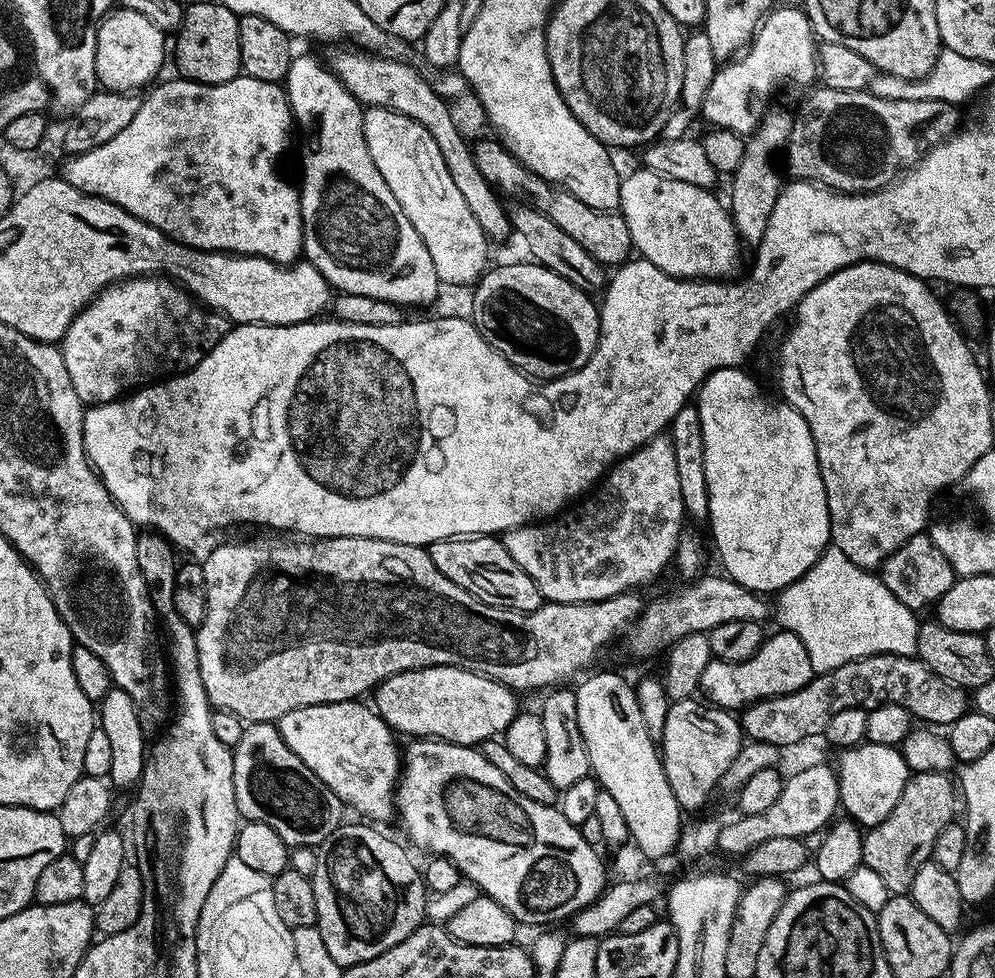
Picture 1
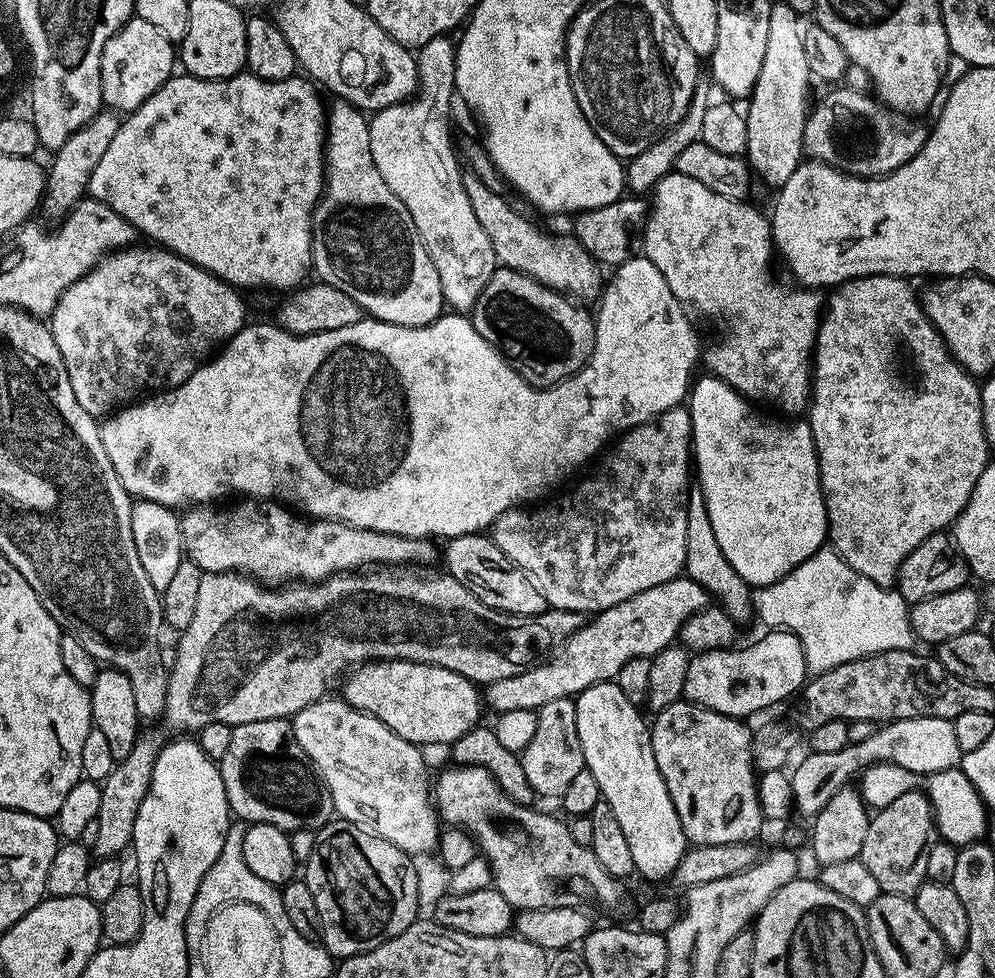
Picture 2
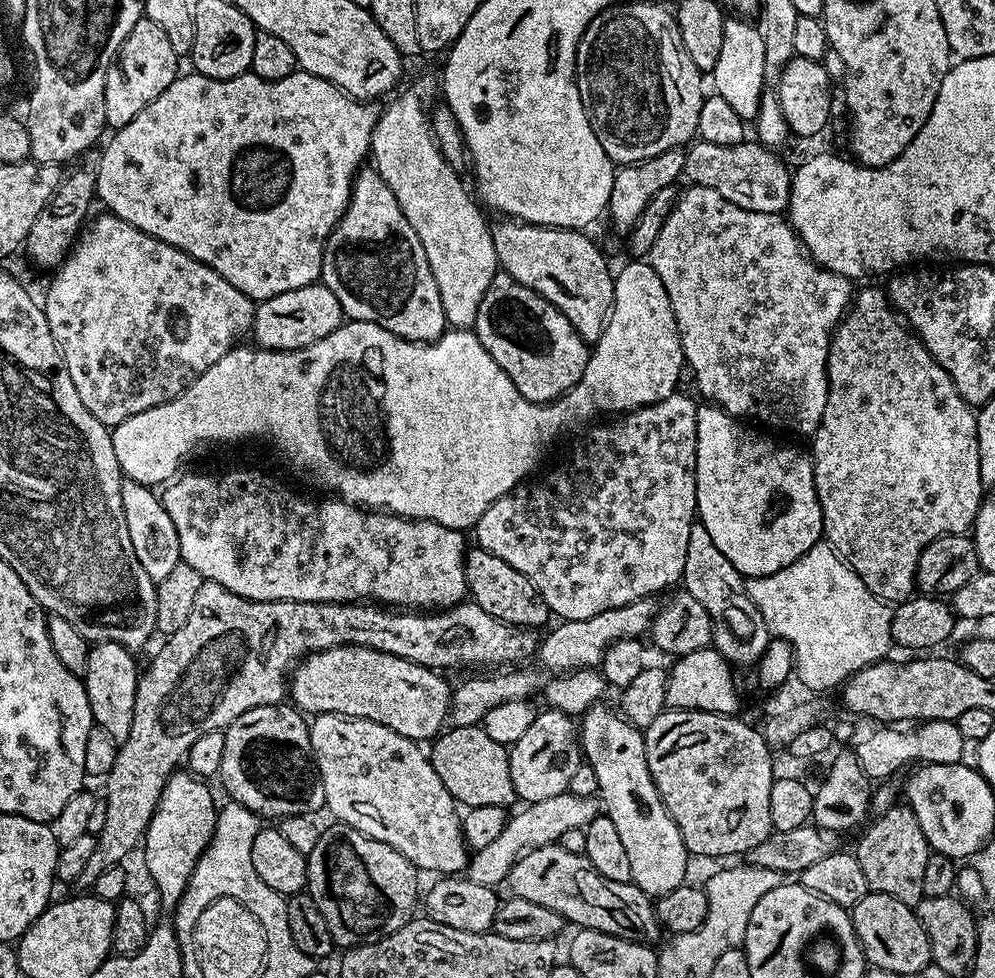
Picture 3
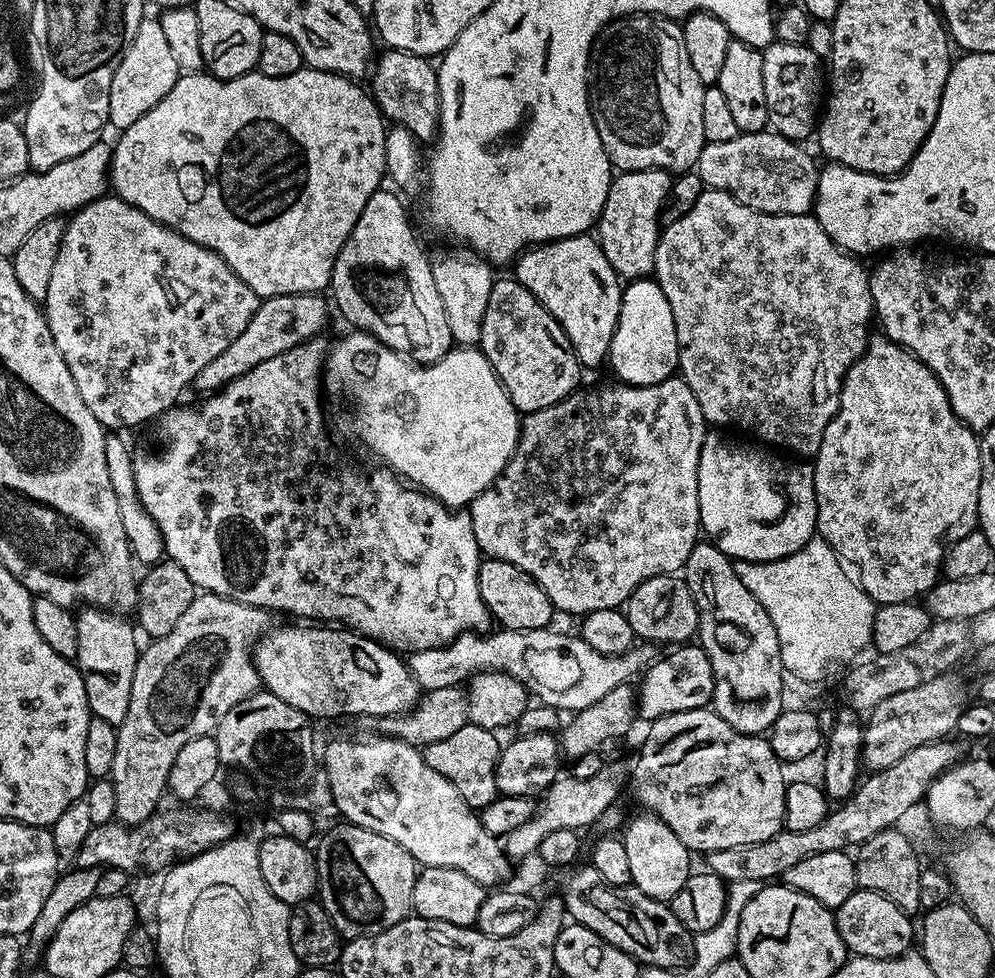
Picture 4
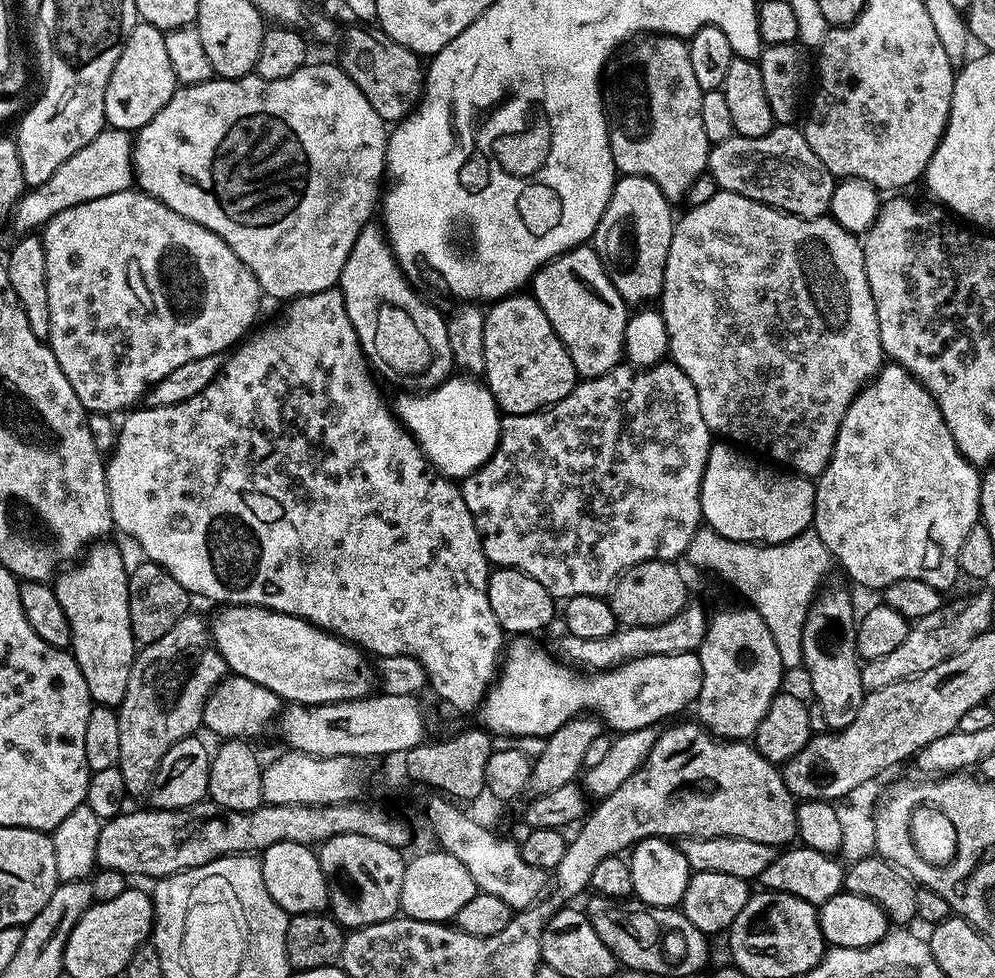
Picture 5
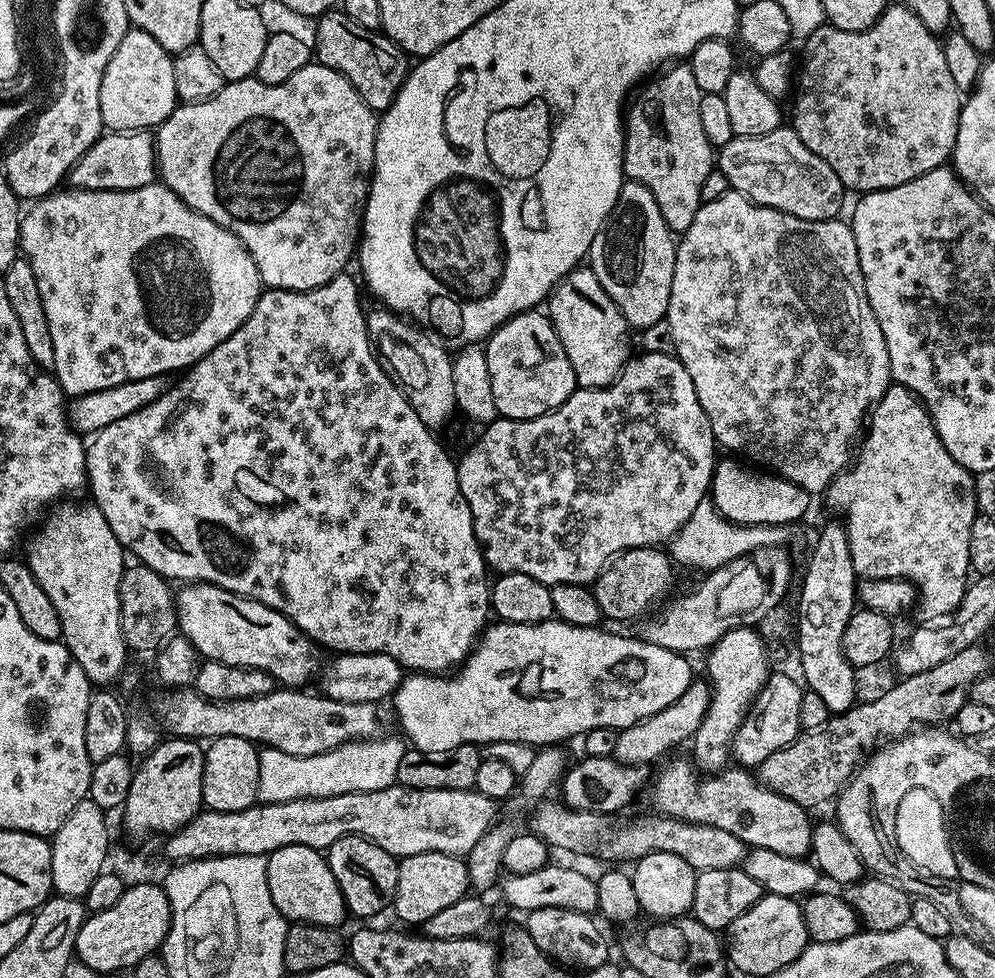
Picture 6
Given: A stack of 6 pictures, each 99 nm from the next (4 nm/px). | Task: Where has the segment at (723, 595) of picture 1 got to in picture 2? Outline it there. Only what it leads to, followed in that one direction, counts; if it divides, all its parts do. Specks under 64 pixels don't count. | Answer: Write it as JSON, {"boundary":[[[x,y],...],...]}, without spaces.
{"boundary":[[[686,574],[662,582],[662,586],[650,586],[650,590],[642,590],[642,594],[634,594],[634,598],[630,598],[626,602],[618,602],[618,606],[610,606],[606,610],[595,613],[591,619],[576,629],[573,636],[569,636],[564,641],[559,651],[551,658],[535,664],[533,668],[527,668],[522,674],[514,674],[514,678],[502,678],[498,682],[487,685],[487,707],[489,704],[494,710],[493,713],[496,714],[510,710],[536,712],[542,706],[546,706],[546,702],[558,702],[558,698],[566,698],[567,696],[575,698],[582,690],[586,690],[590,686],[615,681],[622,666],[626,666],[626,662],[643,656],[649,658],[657,656],[663,648],[667,648],[679,637],[680,627],[694,613],[709,607],[709,604],[710,597],[706,589],[698,582],[691,580]]]}

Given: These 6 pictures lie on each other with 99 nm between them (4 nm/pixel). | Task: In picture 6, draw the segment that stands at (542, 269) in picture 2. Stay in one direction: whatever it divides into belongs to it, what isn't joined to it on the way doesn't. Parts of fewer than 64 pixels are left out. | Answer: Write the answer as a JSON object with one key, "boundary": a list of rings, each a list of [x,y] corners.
{"boundary":[[[577,266],[560,277],[546,301],[546,315],[566,350],[566,358],[570,358],[570,366],[574,366],[579,387],[605,388],[618,379],[630,355],[630,329],[610,294],[602,290],[602,282],[598,282],[591,267]]]}

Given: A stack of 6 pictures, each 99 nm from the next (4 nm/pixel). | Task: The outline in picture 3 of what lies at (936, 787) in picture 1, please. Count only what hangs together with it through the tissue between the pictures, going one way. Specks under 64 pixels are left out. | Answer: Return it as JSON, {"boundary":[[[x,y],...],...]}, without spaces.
{"boundary":[[[893,806],[875,818],[876,821],[873,819],[863,829],[864,837],[854,847],[858,866],[862,866],[862,874],[868,883],[868,891],[890,894],[890,898],[898,898],[898,902],[914,906],[925,897],[922,881],[926,858],[930,855],[926,834],[922,834],[922,826],[918,826],[915,812],[907,806]]]}

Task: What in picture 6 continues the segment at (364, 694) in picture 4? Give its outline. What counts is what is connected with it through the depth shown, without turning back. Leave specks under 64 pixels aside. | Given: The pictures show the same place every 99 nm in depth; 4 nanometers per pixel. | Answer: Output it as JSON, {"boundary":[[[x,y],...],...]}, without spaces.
{"boundary":[[[188,582],[184,588],[175,593],[176,622],[179,635],[188,639],[196,648],[197,653],[204,660],[217,660],[226,662],[226,666],[239,668],[253,668],[269,672],[281,685],[290,688],[300,688],[307,680],[315,681],[322,668],[321,649],[312,641],[290,618],[283,616],[278,610],[266,606],[257,600],[234,594],[230,590],[222,590],[222,586]]]}

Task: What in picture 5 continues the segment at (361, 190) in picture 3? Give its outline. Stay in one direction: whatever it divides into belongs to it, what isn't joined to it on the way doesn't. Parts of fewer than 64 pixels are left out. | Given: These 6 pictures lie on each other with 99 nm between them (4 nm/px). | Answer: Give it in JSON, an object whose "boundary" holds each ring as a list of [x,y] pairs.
{"boundary":[[[368,223],[362,234],[358,234],[358,242],[354,242],[354,250],[350,250],[346,266],[342,266],[338,287],[346,302],[346,314],[350,314],[350,322],[358,334],[358,342],[373,369],[379,370],[380,367],[384,367],[390,375],[400,379],[399,387],[404,390],[436,388],[453,375],[454,365],[445,313],[440,313],[434,305],[427,304],[416,293],[419,291],[401,270],[388,237],[379,223]]]}

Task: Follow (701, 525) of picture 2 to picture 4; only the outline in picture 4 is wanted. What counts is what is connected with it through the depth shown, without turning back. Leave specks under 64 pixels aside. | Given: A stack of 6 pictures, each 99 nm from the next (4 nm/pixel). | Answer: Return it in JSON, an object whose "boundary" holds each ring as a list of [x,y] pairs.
{"boundary":[[[697,542],[694,550],[690,550],[690,558],[684,563],[686,579],[694,594],[694,602],[700,615],[698,633],[699,647],[704,649],[714,674],[714,690],[710,707],[722,717],[734,730],[747,736],[758,736],[767,733],[772,724],[784,711],[782,704],[782,654],[778,646],[778,634],[774,630],[774,622],[770,622],[770,614],[742,586],[742,578],[738,578],[733,557],[722,554],[717,544]]]}

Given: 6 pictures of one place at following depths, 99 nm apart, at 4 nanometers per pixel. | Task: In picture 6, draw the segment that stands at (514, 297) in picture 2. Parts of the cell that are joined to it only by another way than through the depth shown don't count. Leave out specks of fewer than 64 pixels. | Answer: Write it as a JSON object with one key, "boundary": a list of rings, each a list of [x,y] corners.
{"boundary":[[[540,310],[520,312],[511,316],[496,332],[489,335],[483,345],[486,354],[486,366],[490,366],[490,386],[494,389],[494,406],[497,413],[506,420],[529,420],[538,418],[547,412],[553,412],[578,385],[574,378],[574,366],[570,366],[570,358],[566,358],[566,350],[554,330],[552,321]]]}

